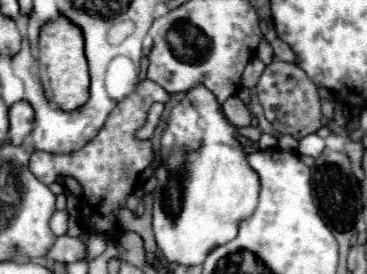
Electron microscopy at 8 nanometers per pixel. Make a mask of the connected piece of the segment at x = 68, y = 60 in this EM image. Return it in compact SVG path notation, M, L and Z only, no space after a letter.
M59 17L45 27L41 27L37 43L37 63L39 79L49 101L53 101L63 111L75 111L89 99L89 73L87 59L83 53L83 35L69 19Z

